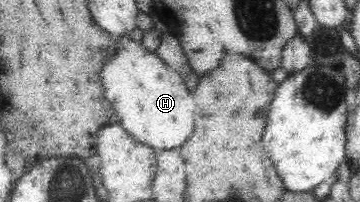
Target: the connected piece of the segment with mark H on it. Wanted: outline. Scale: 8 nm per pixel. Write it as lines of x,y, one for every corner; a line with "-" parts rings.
129,36
117,38
117,52
103,64
105,99
114,111
114,121
140,143
155,152
176,150
189,141
195,130
195,100
187,90
185,79
156,52
148,51

